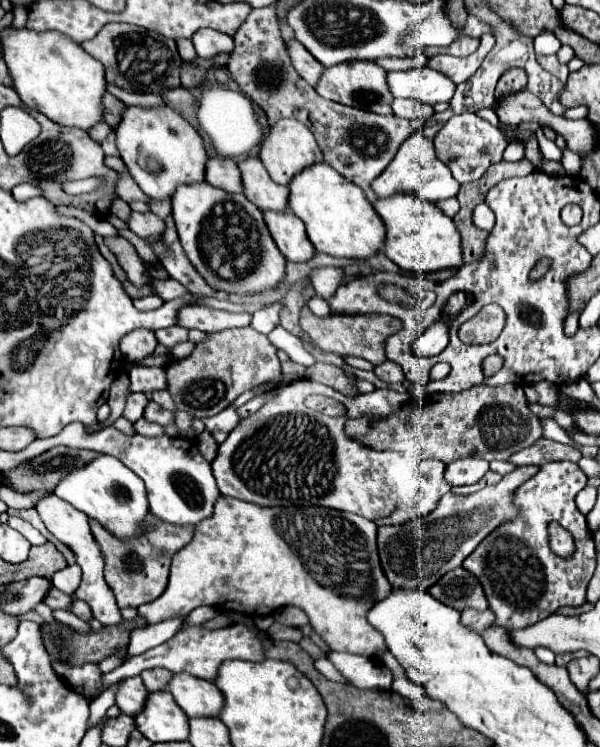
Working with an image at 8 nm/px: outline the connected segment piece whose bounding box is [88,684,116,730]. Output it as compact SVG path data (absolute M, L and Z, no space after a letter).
M116 684L114 688L106 690L102 696L98 696L94 702L90 702L90 718L88 718L88 730L100 724L106 718L106 710L114 706L114 694L116 694Z

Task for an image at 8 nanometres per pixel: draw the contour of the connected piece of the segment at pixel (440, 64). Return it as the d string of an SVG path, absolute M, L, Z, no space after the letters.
M490 34L488 36L482 36L480 48L474 54L470 54L466 58L434 56L434 58L430 58L430 64L428 66L434 68L434 70L438 70L438 72L442 72L442 74L446 74L452 82L460 84L460 82L466 82L480 68L482 60L494 48L494 44L496 44L496 38L494 36L490 36Z

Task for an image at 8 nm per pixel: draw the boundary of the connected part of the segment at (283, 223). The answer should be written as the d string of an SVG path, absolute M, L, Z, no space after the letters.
M262 210L264 222L270 230L270 236L274 238L274 244L284 254L284 258L292 262L306 262L314 256L312 242L306 236L304 224L298 216L294 216L290 210L286 212L270 212Z

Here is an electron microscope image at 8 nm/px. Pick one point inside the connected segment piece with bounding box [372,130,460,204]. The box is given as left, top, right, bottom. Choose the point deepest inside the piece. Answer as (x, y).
(415, 168)

